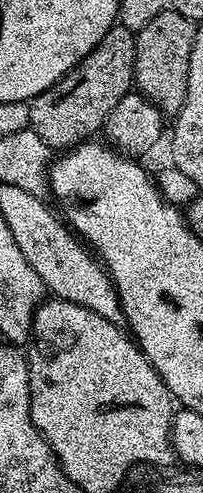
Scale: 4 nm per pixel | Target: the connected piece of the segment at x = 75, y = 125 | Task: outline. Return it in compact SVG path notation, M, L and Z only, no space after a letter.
M119 22L113 24L102 42L78 66L29 103L30 129L52 150L67 150L93 139L103 129L110 110L122 102L127 92L133 91L135 57L136 33L123 28Z

